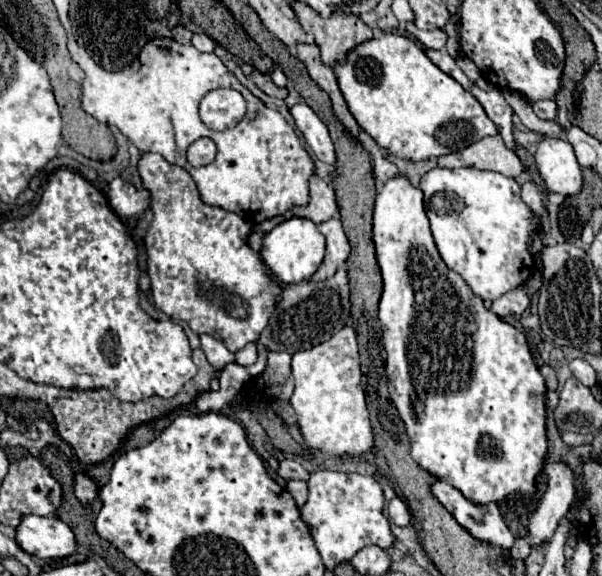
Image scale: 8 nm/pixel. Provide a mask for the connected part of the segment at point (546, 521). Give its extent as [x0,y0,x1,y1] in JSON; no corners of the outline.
[511,460,575,558]

